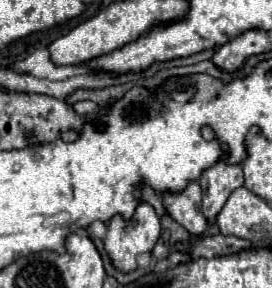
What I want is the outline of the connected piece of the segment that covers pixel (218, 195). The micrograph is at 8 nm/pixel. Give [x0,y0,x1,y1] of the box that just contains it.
[199,162,243,222]

